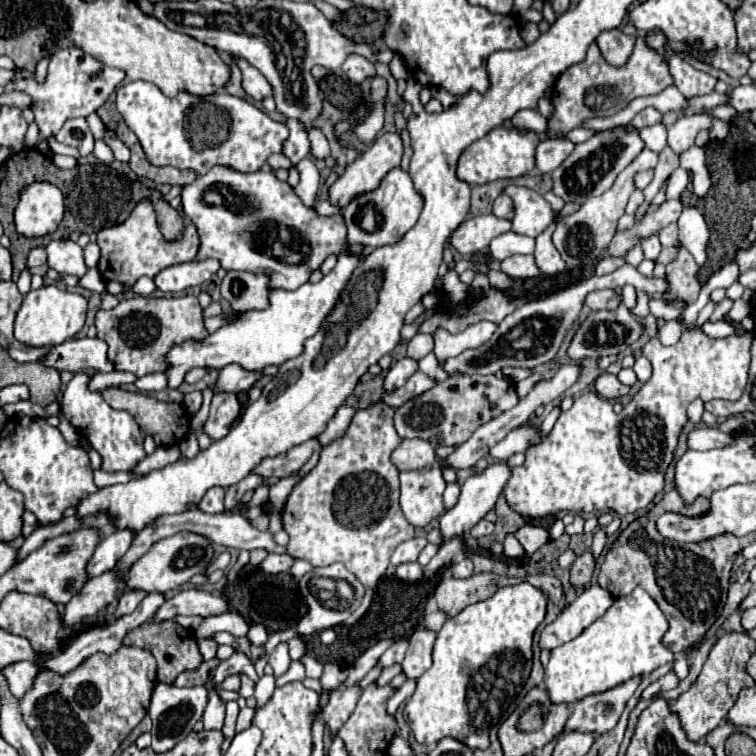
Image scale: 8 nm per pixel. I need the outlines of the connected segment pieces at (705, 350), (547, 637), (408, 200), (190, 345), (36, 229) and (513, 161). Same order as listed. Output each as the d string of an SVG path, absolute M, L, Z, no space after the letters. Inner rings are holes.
M699 329L683 331L681 339L671 347L661 345L657 337L649 339L643 347L643 355L653 365L653 377L641 387L631 403L623 407L619 415L613 411L611 401L599 397L597 393L585 393L577 397L573 407L559 415L549 439L527 449L525 463L513 469L513 475L503 491L509 507L515 513L527 515L531 519L553 515L557 511L615 511L619 515L627 515L645 509L655 495L663 491L663 471L673 459L677 435L687 421L687 405L695 397L701 397L703 401L737 401L743 395L747 385L751 341L753 333L709 339L703 337Z
M599 585L587 587L569 607L565 607L559 617L549 623L539 635L539 647L553 651L555 647L575 639L583 629L587 629L595 619L599 619L613 603L611 593Z
M395 167L381 181L379 189L375 189L371 193L363 193L363 197L357 197L355 201L351 201L351 205L347 205L347 209L343 209L343 219L349 229L347 237L351 243L361 243L365 247L391 245L391 243L399 241L417 223L421 209L423 209L423 199L417 193L417 189L413 187L409 173L405 173L401 167ZM367 211L373 211L377 217L373 229L363 227L363 217Z
M343 253L337 259L337 265L331 273L323 275L319 283L303 283L295 291L287 289L273 289L269 301L271 305L263 311L245 311L237 317L235 323L229 323L215 333L207 335L203 341L185 341L177 345L167 355L169 369L169 387L177 389L183 383L183 375L193 367L215 367L223 369L229 363L239 363L245 369L263 369L267 365L281 365L287 359L297 357L303 351L303 343L307 337L315 335L325 321L325 317L335 309L341 299L341 291L345 289L347 281L351 279L357 267L357 257Z
M31 183L15 209L15 225L19 235L37 237L57 229L63 217L63 195L51 183Z
M504 126L496 127L463 151L463 159L459 157L459 163L457 163L457 177L461 181L469 183L471 187L491 183L497 179L523 177L535 169L537 143L539 141L533 131L529 131L527 135L519 135L515 127L511 127L511 129L506 129Z

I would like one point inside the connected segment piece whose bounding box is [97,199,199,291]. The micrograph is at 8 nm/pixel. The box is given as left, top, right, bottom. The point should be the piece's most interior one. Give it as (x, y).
(136, 248)

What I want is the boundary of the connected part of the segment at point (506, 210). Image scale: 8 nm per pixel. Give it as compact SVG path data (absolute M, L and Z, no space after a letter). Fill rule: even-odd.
M499 195L493 203L493 215L503 219L513 219L513 201L509 195Z

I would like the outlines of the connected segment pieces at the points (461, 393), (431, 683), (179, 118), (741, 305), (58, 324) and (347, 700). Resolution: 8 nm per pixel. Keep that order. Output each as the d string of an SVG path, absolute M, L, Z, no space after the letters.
M461 375L449 377L447 381L437 383L427 393L409 399L399 409L395 409L395 429L401 439L427 439L437 445L461 445L471 433L487 423L491 417L517 405L515 385L509 379L497 379L495 375Z
M519 583L519 585L503 587L503 589L499 589L499 593L495 593L487 601L479 601L475 605L469 605L467 609L463 609L463 613L447 619L447 623L441 627L439 637L437 637L435 647L433 647L433 665L431 665L431 669L427 669L419 677L417 689L411 695L411 699L407 701L407 705L405 705L405 718L407 723L409 723L409 727L411 727L411 731L413 731L413 735L415 735L415 739L417 739L417 743L433 745L433 743L441 741L443 737L453 737L453 739L465 743L471 749L487 749L489 747L489 733L491 733L491 729L495 725L501 725L513 713L513 709L517 707L517 701L519 701L519 693L521 693L525 681L529 679L529 673L531 673L531 643L533 643L533 633L535 633L535 629L539 627L539 623L545 617L545 607L547 607L547 597L541 593L541 589L533 587L531 583Z
M133 81L117 89L117 109L127 123L127 127L137 135L139 143L143 145L143 151L147 159L157 165L171 165L177 169L193 169L197 175L207 173L215 165L229 165L241 173L259 171L267 157L273 153L281 153L283 141L287 139L289 131L285 123L273 121L267 117L265 111L257 109L255 105L247 103L245 99L233 97L225 91L219 91L215 95L207 97L195 97L189 93L179 93L177 97L165 97L159 87L147 81Z
M737 299L735 303L733 303L733 307L731 307L731 311L729 311L729 317L731 317L731 321L735 321L735 323L741 323L741 319L745 319L747 315L749 315L749 303L747 301L743 301L743 299Z
M47 285L37 291L29 291L23 299L23 305L15 319L15 339L31 345L31 347L55 347L63 341L75 337L83 323L87 313L87 301L79 293L61 289L57 285Z
M351 685L351 687L345 687L345 689L331 693L327 707L323 707L323 717L325 717L325 723L333 735L349 719L361 693L363 693L363 689L359 685Z

